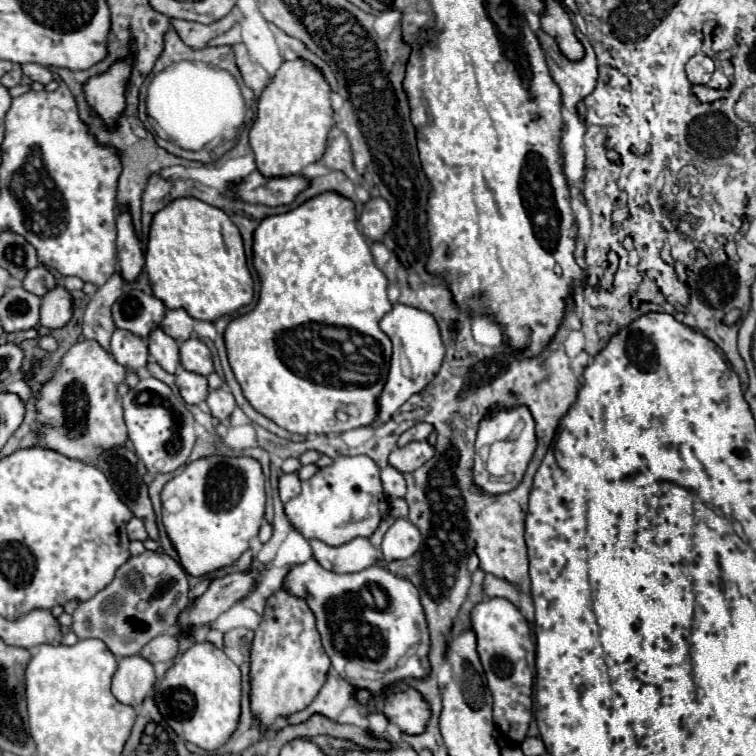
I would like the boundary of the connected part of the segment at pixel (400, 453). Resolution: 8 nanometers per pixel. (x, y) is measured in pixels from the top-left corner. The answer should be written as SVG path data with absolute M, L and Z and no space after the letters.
M412 442L404 448L398 448L390 454L388 464L394 466L398 472L414 472L420 468L426 460L430 460L434 454L434 448L428 442Z

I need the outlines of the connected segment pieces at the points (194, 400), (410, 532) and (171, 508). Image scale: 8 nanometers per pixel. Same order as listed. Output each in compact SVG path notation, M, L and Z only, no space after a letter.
M184 368L176 370L176 386L180 390L180 396L186 400L186 404L200 404L208 396L208 382L204 376L188 372Z
M398 518L384 536L384 542L382 542L384 560L392 562L392 560L410 558L418 550L420 542L422 538L418 528L408 518Z
M210 456L186 464L186 468L162 490L162 524L174 550L178 552L182 568L192 576L204 576L234 564L248 550L250 540L258 536L264 518L264 504L264 474L254 458Z

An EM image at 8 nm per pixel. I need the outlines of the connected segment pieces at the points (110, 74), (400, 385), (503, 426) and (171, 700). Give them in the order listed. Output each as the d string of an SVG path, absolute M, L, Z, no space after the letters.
M132 38L128 44L130 52L126 58L116 60L106 72L96 74L86 80L84 96L92 112L104 122L108 130L118 128L118 120L126 110L126 84L134 68L136 40Z
M394 304L392 310L380 320L380 330L392 340L392 360L388 370L388 380L378 398L378 414L370 428L386 424L392 414L412 396L422 392L440 370L444 358L444 344L440 340L440 330L428 312L420 312L416 308Z
M510 408L484 418L480 422L476 436L474 482L488 494L510 492L520 484L534 450L536 450L534 420L526 408Z
M196 642L156 682L156 706L168 726L202 750L220 748L238 726L240 718L240 670L210 642Z

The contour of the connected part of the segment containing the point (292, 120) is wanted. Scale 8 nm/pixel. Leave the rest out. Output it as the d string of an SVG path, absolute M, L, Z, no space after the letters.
M304 58L282 62L258 98L258 114L250 128L256 166L266 178L300 174L302 168L322 158L326 134L334 126L330 94L330 84L318 66Z

